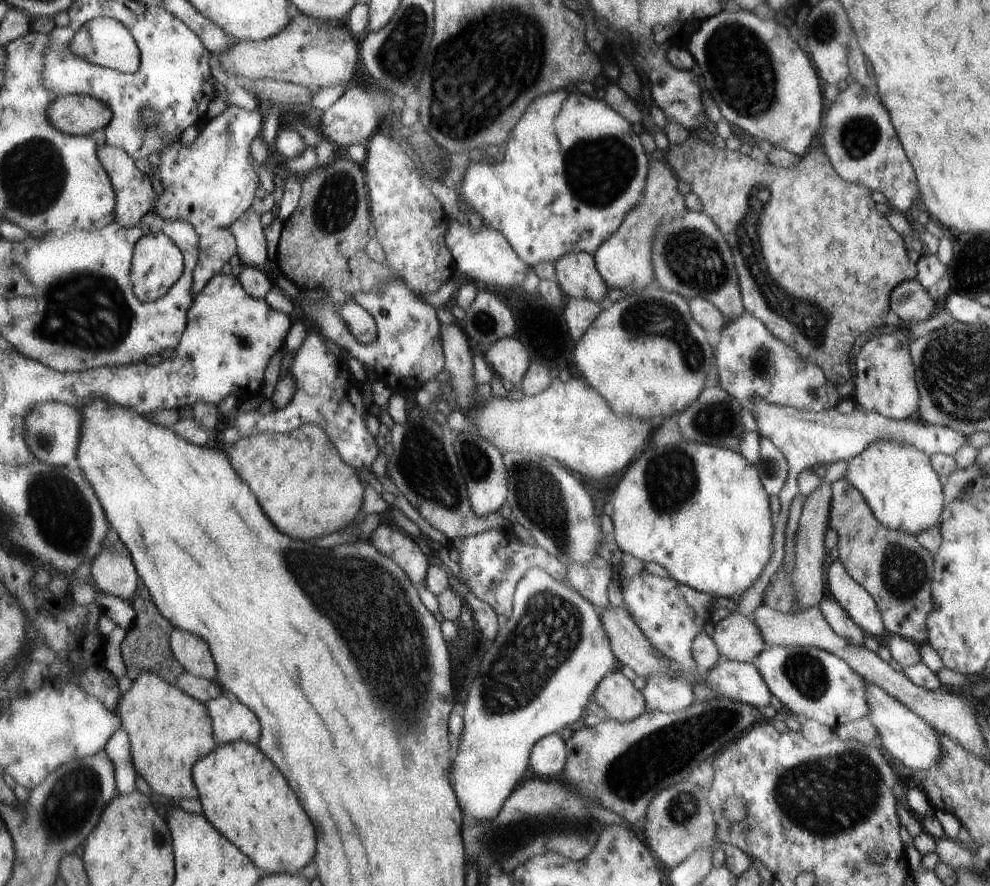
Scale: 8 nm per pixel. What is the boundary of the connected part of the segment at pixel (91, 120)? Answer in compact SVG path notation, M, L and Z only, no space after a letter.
M68 95L58 97L51 106L49 112L51 121L62 132L71 135L91 135L96 130L106 130L114 120L115 112L103 100L90 95Z

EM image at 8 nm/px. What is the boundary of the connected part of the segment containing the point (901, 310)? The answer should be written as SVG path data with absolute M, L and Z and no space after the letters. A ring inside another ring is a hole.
M913 276L908 281L901 282L896 288L892 289L889 298L889 308L894 310L894 314L902 322L920 322L928 320L934 312L934 303L936 299L928 295L928 291Z

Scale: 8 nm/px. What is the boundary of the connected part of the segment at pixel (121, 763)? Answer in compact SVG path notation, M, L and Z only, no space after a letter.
M120 729L108 743L106 748L108 754L114 761L117 772L117 785L119 792L130 794L136 792L136 780L138 780L138 770L136 770L133 752L133 742L130 733L125 729Z

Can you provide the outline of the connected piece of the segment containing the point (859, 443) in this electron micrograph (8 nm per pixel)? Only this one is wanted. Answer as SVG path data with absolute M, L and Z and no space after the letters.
M757 399L753 407L753 415L760 437L768 439L778 447L786 457L788 463L788 478L784 488L778 492L781 509L775 516L774 536L772 536L773 552L770 560L765 564L760 578L747 588L738 598L738 612L753 620L753 612L762 604L763 592L771 576L782 565L785 555L785 528L788 521L789 509L794 497L799 493L798 477L803 470L816 470L829 466L838 460L849 461L859 455L869 444L877 440L896 441L906 443L924 451L929 457L936 453L954 456L960 447L966 445L966 437L959 432L942 425L929 425L917 417L908 419L891 419L876 411L865 411L860 406L853 412L841 415L838 409L828 409L820 412L800 411L794 407L781 407Z

